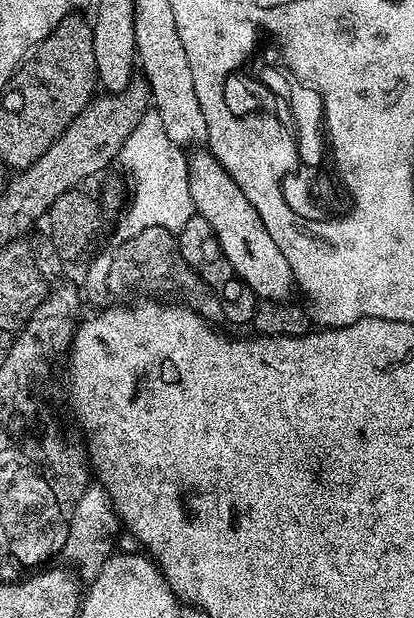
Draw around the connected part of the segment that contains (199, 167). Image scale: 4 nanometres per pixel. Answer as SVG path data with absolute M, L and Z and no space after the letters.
M203 152L189 159L190 191L197 217L208 220L216 232L216 240L220 240L220 248L224 248L224 256L228 256L228 264L232 264L235 275L252 288L252 292L260 300L281 302L291 297L290 290L295 289L292 268L288 268L288 260L284 260L284 252L276 248L276 240L272 240L268 228L264 228L264 220L252 208L248 196L240 190L240 184L228 176L228 172L218 163L213 154Z

